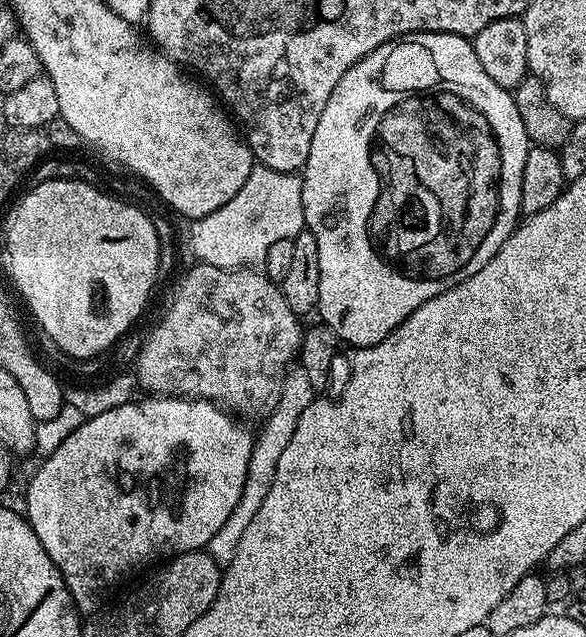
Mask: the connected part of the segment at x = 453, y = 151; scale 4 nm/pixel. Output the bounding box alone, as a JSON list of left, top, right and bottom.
[300,34,531,348]

